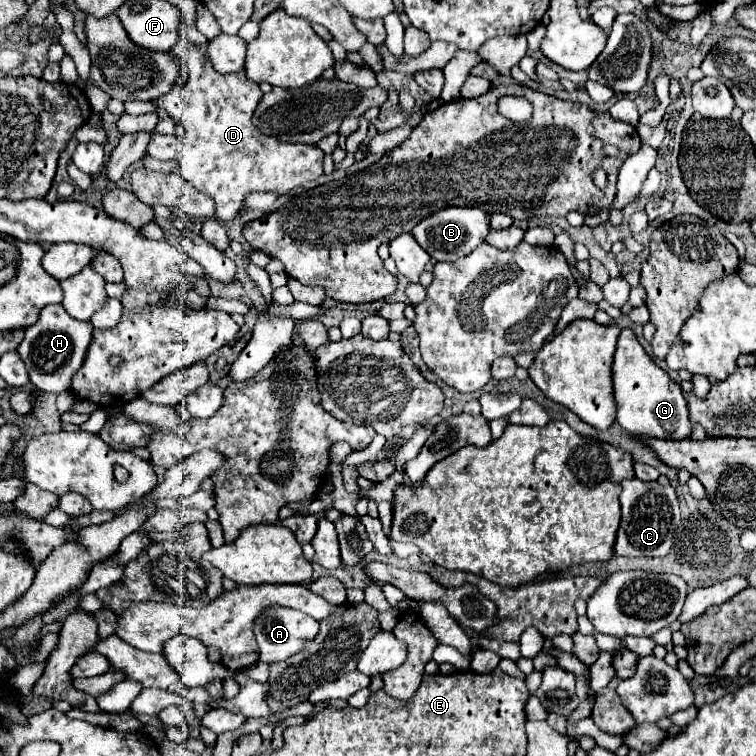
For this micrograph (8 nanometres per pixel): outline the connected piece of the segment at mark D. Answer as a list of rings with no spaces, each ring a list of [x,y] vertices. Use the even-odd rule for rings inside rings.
[[[179,37],[171,53],[187,75],[187,81],[177,83],[167,95],[155,99],[153,105],[175,117],[177,135],[183,141],[177,157],[179,171],[195,189],[213,197],[219,221],[231,221],[241,209],[243,197],[251,191],[281,195],[323,173],[323,151],[317,145],[283,143],[253,125],[251,119],[263,93],[243,71],[229,75],[215,73],[207,53],[187,37]]]

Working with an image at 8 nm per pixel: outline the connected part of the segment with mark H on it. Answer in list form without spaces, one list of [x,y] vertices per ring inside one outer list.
[[[47,305],[35,325],[25,331],[17,353],[21,355],[31,383],[49,393],[63,393],[71,389],[71,377],[81,369],[89,343],[93,339],[93,325],[73,319],[63,305]]]

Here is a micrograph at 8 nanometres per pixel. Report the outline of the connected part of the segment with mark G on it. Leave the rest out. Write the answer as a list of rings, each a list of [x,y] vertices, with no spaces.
[[[623,329],[619,335],[613,363],[613,385],[617,423],[627,433],[659,439],[687,439],[691,435],[693,423],[689,419],[689,407],[681,385],[675,385],[673,379],[651,361],[631,329]]]

